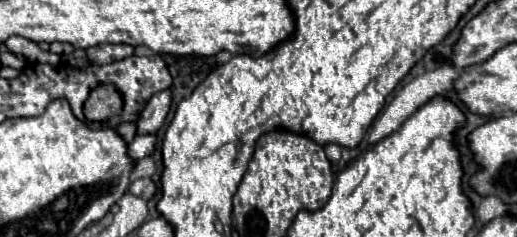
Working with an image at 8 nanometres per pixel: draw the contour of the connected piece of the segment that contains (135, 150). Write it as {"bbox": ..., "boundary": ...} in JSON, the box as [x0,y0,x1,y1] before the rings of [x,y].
{"bbox":[129,134,155,160],"boundary":[[[145,134],[145,136],[137,136],[131,144],[129,144],[129,154],[133,160],[141,160],[143,156],[147,156],[149,152],[155,150],[155,134]]]}

